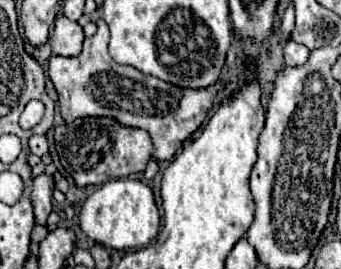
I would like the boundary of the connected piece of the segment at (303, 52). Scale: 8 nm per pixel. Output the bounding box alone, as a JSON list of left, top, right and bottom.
[284,40,310,66]

